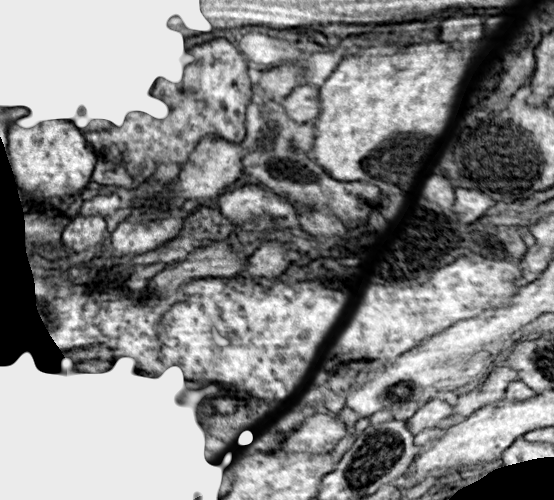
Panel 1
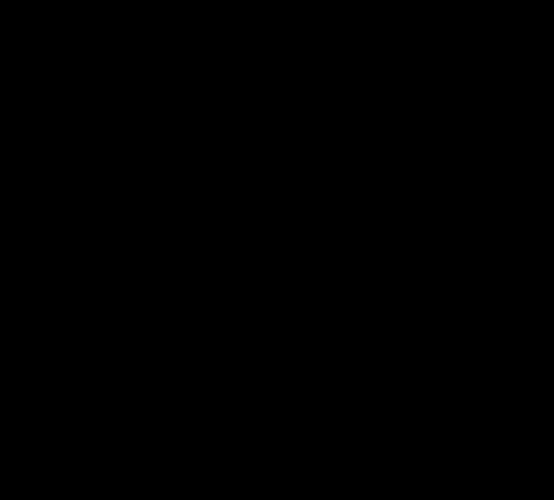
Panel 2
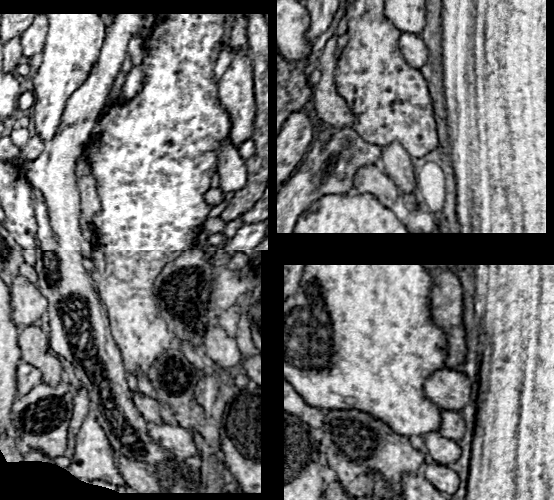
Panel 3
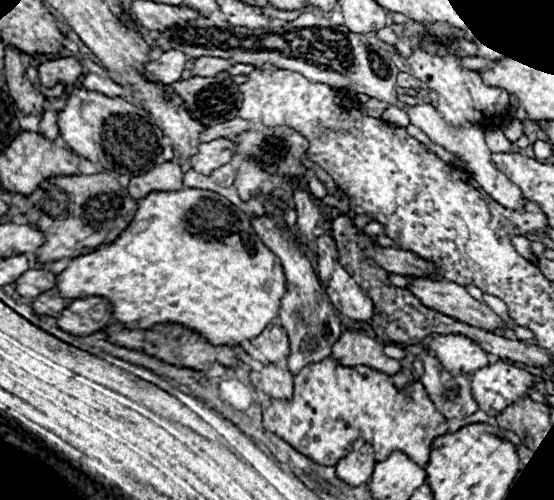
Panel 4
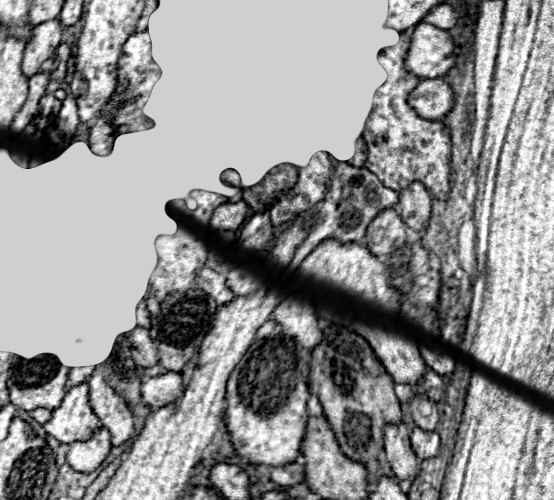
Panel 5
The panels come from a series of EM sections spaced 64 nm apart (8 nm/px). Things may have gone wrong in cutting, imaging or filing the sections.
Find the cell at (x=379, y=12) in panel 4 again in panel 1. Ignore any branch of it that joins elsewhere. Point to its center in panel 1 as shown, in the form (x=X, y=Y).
(x=431, y=412)

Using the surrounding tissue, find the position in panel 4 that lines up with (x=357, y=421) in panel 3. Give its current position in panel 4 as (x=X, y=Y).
(x=109, y=226)

